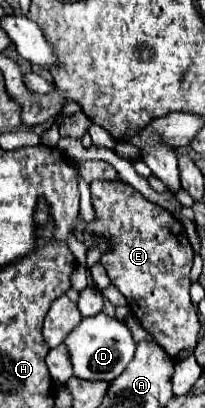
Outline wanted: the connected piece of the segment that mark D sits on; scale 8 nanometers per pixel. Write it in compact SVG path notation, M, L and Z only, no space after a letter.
M98 313L96 317L82 317L80 325L76 325L76 329L72 329L72 333L68 333L68 337L64 339L64 345L68 349L74 375L78 379L88 381L116 379L128 367L136 351L136 343L132 339L130 329L122 321L104 313Z

